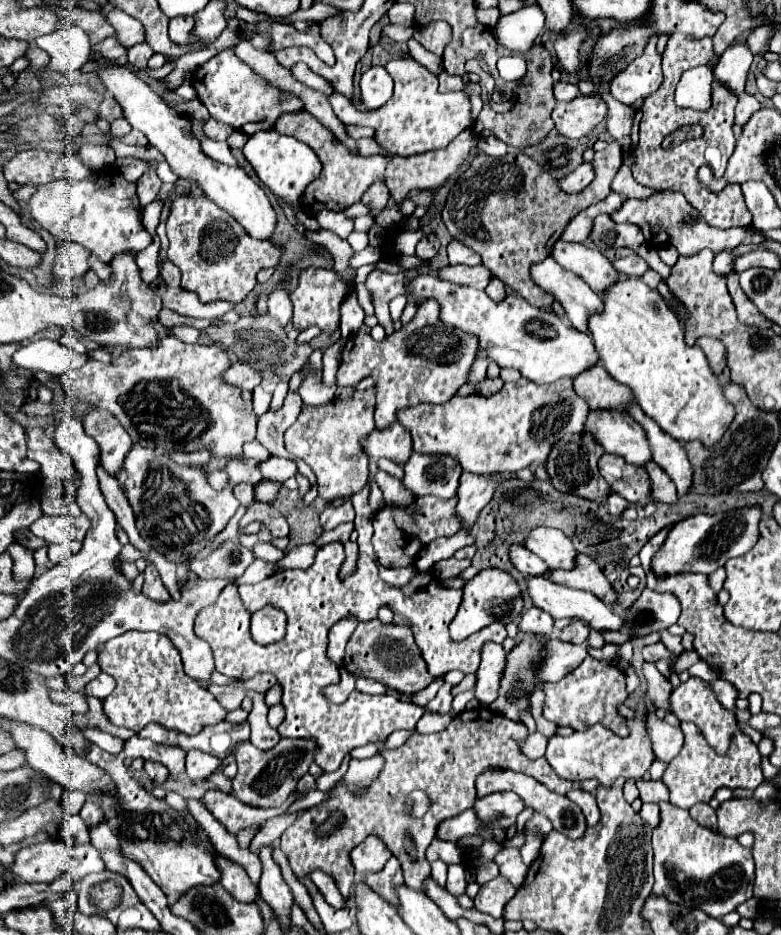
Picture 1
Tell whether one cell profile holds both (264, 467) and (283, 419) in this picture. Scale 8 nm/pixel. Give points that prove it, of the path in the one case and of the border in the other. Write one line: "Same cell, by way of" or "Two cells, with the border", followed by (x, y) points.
Two cells, with the border (270, 456), (280, 456), (280, 458), (290, 459), (290, 461), (294, 461), (297, 465), (299, 474)

